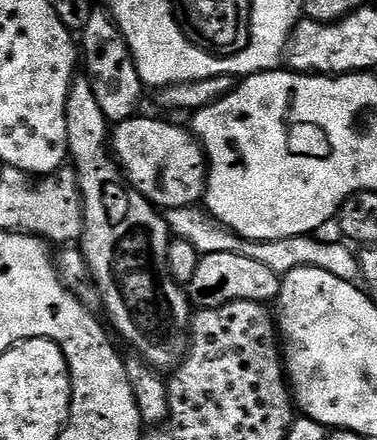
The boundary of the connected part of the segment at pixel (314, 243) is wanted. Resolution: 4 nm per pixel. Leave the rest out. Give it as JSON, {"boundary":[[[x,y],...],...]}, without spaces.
{"boundary":[[[199,205],[183,206],[167,211],[166,221],[169,231],[175,237],[184,240],[186,244],[192,244],[201,256],[214,252],[234,252],[238,256],[250,256],[250,260],[258,260],[261,264],[266,264],[266,268],[271,268],[281,276],[294,272],[294,268],[309,266],[322,268],[322,272],[330,272],[330,276],[338,276],[338,280],[354,283],[361,281],[357,251],[344,240],[334,244],[326,244],[314,236],[294,236],[286,240],[270,240],[269,242],[246,240],[239,238],[232,230],[221,226],[207,210]]]}

